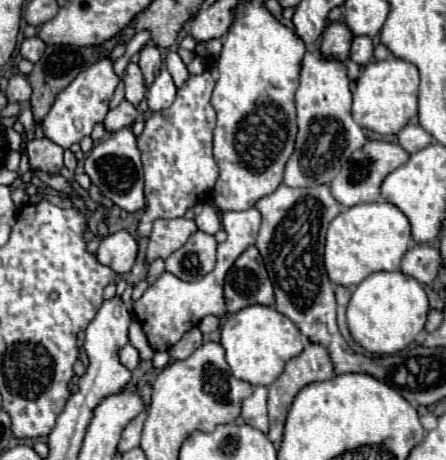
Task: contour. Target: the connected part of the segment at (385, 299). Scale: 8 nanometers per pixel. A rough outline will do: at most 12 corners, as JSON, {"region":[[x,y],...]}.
{"region":[[375,272],[353,292],[347,324],[373,354],[395,354],[425,328],[423,286]]}

